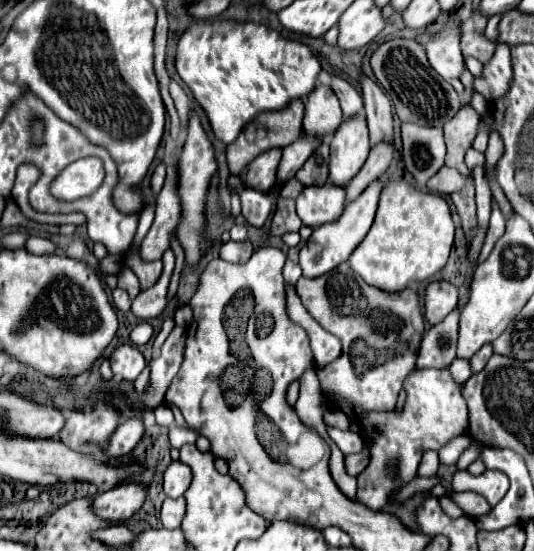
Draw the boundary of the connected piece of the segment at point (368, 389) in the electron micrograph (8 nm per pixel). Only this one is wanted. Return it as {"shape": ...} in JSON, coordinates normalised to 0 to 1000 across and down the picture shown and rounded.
{"shape":[[[652,477],[633,481],[625,492],[592,503],[592,506],[573,506],[562,503],[554,517],[558,539],[566,543],[569,557],[581,564],[581,572],[622,608],[629,608],[640,619],[640,644],[614,659],[610,666],[596,666],[592,681],[599,688],[603,710],[610,713],[614,724],[644,724],[663,739],[674,739],[682,750],[697,746],[734,746],[745,724],[745,713],[753,710],[753,691],[757,684],[779,666],[779,641],[794,608],[794,575],[787,561],[787,546],[775,525],[760,521],[757,528],[745,532],[723,532],[712,528],[685,510],[670,495],[655,488]]]}

